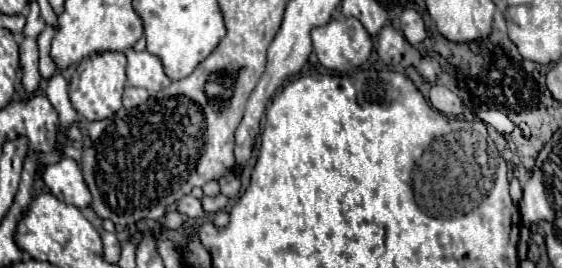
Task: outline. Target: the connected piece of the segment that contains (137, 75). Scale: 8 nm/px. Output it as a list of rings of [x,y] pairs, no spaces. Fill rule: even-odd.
[[[126,49],[126,57],[128,57],[128,67],[126,67],[128,85],[142,87],[150,95],[154,95],[172,83],[168,79],[168,75],[164,73],[162,61],[156,55],[152,55],[148,51],[138,53],[134,49]]]

